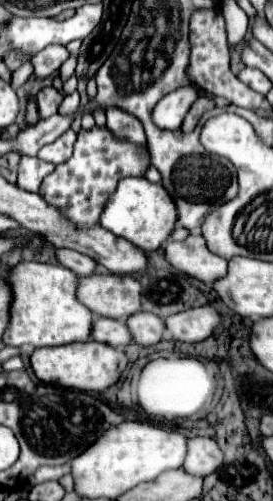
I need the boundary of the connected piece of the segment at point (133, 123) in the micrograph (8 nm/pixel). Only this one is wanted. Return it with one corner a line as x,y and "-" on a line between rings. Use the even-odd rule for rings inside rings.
119,107
107,109
107,127
117,137
125,137
129,141
135,141
137,145
143,145
143,141
145,141
145,131
143,131
141,121
135,115
131,115

